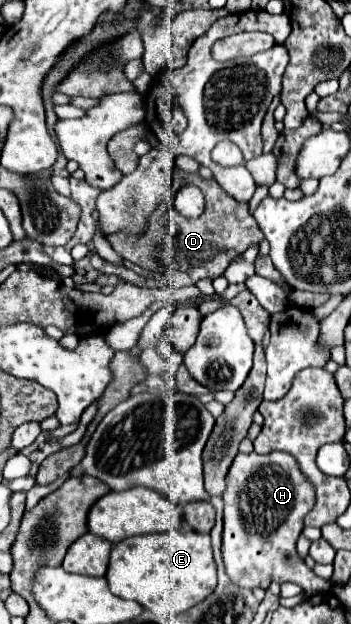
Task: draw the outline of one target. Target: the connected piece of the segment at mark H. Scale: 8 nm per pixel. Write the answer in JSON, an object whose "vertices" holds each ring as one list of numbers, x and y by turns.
{"vertices":[[238,452,228,470,224,492,222,558,230,580,248,590,268,590,272,582,294,582,300,584,308,596,328,592,330,584,316,578,296,552,296,540,304,528,304,516,314,508,314,502,314,486,302,474,294,456,286,452]]}

